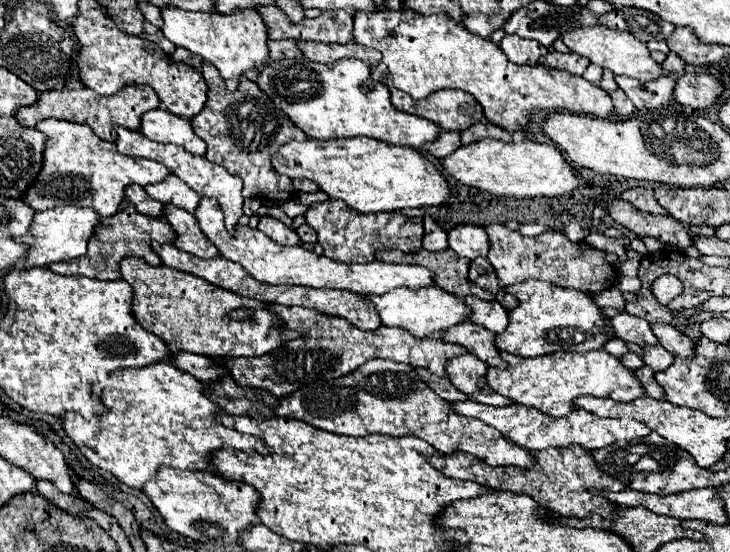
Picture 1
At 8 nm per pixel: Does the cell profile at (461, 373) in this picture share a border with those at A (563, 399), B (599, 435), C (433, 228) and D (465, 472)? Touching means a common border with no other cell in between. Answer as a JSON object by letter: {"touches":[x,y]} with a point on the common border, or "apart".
{"A":{"touches":[496,390]},"B":{"touches":[491,405]},"C":"apart","D":"apart"}

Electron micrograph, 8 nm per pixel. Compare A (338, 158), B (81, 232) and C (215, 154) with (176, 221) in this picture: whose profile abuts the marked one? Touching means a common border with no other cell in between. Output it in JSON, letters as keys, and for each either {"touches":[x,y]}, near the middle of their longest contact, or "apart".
{"A":"apart","B":"apart","C":"apart"}

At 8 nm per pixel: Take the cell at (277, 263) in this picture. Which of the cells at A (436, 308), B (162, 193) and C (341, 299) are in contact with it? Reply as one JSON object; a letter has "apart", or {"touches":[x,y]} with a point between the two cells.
{"A":{"touches":[401,287]},"B":{"touches":[199,206]},"C":{"touches":[338,288]}}

